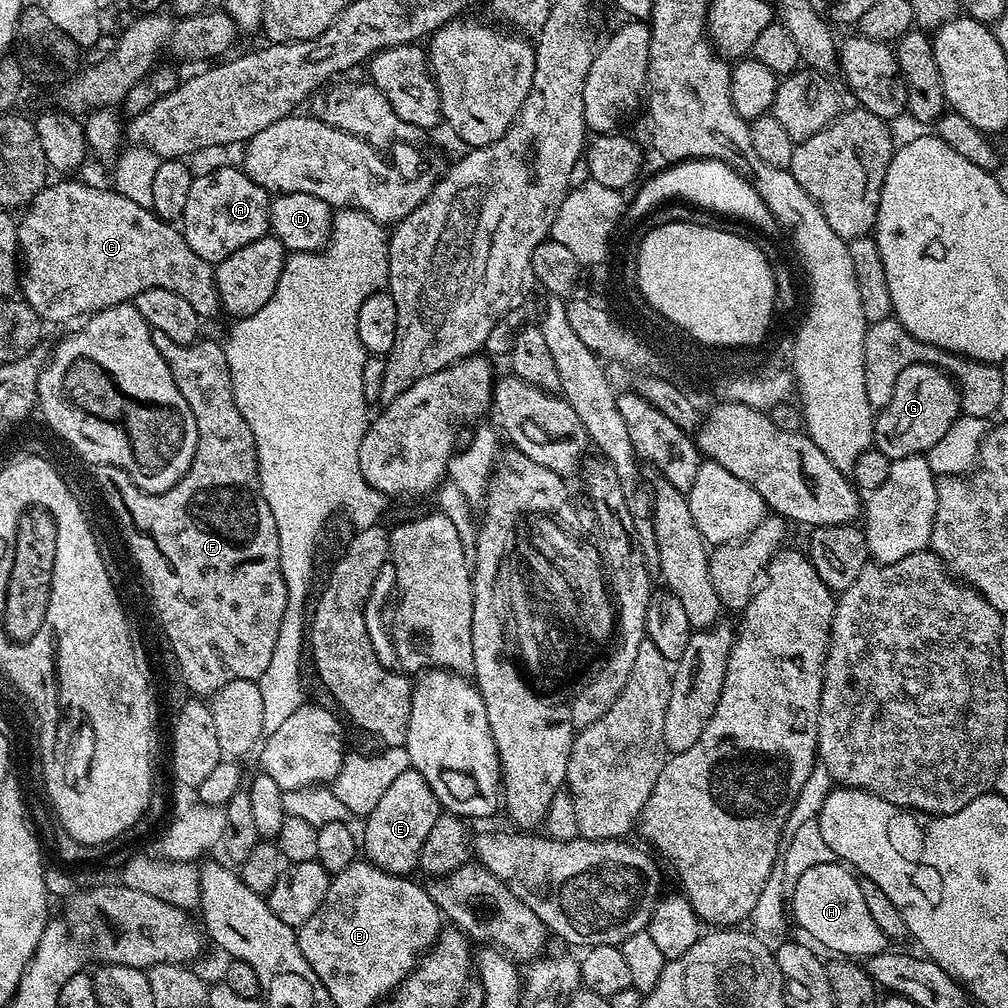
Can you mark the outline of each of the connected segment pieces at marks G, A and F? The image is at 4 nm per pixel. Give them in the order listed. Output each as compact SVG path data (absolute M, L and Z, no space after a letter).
M929 364L906 366L906 370L898 374L890 402L886 402L886 406L875 413L872 443L891 460L922 456L945 437L946 430L961 414L962 401L958 389L944 373Z
M239 167L216 168L213 172L204 172L193 179L187 195L186 208L182 215L182 231L190 250L198 254L210 265L217 265L222 258L230 258L234 250L242 250L242 246L250 246L258 238L269 235L268 206L270 194L258 182L251 180Z
M153 332L154 346L158 346L158 354L166 358L166 366L170 366L170 374L174 378L174 386L182 390L182 398L190 406L190 414L194 414L194 422L198 426L198 446L192 459L192 465L188 467L188 473L183 476L178 483L165 492L143 492L135 482L118 466L109 464L97 464L97 474L100 477L100 486L104 488L102 493L105 500L111 503L111 511L119 512L120 519L124 521L127 528L128 540L131 540L132 549L135 549L136 557L139 557L140 565L143 565L144 573L151 581L152 592L155 592L156 604L164 617L165 628L172 636L175 644L171 655L176 657L176 664L180 667L179 679L184 680L189 693L200 698L211 697L226 682L235 680L255 680L259 681L261 674L270 663L270 654L274 654L274 642L278 642L278 630L282 627L282 616L286 614L286 582L282 578L282 566L280 565L280 543L278 542L278 526L274 522L274 514L270 514L270 506L266 506L266 498L260 489L260 467L258 466L258 454L256 453L256 443L254 434L242 418L242 410L232 397L232 379L230 378L230 366L226 362L223 343L215 344L212 340L201 338L195 344L179 344L161 332Z

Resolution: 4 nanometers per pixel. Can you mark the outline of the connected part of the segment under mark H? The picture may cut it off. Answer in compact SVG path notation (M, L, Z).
M839 862L813 866L790 889L790 916L808 936L817 940L821 949L829 948L832 954L844 958L867 958L885 951L882 946L884 931L874 922L862 898L860 880L852 877Z

